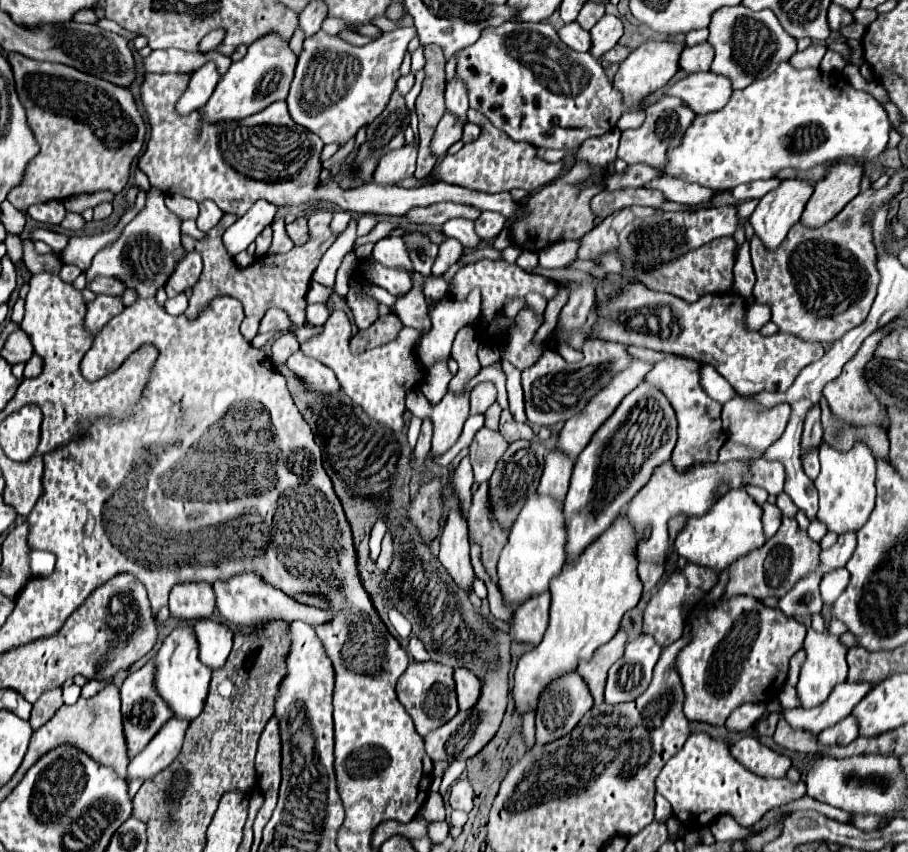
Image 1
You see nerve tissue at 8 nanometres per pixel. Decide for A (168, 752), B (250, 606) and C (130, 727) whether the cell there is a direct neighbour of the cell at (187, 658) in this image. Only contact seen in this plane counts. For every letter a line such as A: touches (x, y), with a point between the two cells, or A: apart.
A: touches (180, 717)
B: apart
C: touches (157, 692)

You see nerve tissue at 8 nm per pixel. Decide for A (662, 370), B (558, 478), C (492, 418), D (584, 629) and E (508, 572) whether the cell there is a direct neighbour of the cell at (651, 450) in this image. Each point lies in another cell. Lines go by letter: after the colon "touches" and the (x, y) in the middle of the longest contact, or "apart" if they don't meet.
A: touches (673, 411)
B: touches (569, 481)
C: apart
D: touches (593, 540)
E: touches (565, 532)

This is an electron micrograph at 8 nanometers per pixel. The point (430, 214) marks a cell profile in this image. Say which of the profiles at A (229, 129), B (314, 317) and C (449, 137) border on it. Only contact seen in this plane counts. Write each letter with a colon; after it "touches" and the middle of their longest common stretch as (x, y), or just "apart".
A: touches (442, 201)
B: apart
C: apart

